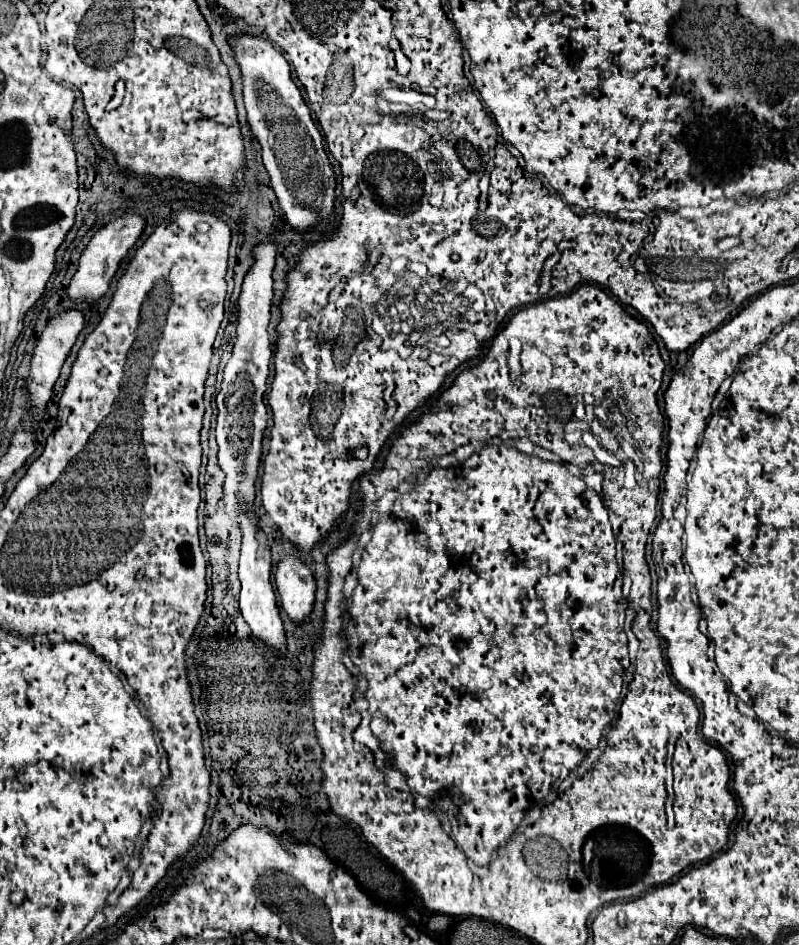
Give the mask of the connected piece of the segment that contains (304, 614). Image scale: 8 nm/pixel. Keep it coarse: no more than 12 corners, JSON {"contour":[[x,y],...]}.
{"contour":[[299,557],[277,565],[275,583],[293,625],[309,621],[315,579]]}

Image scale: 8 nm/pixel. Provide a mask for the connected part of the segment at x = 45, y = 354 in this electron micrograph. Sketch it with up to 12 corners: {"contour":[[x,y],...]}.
{"contour":[[83,313],[51,317],[41,333],[27,391],[45,415],[59,369],[83,329]]}

